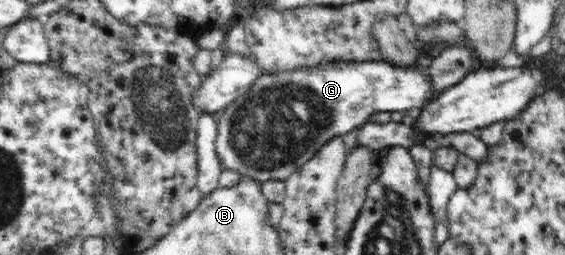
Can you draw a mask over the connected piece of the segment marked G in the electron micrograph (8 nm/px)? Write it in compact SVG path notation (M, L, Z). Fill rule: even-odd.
M328 62L316 68L300 68L290 72L264 73L242 96L221 112L217 112L216 152L226 170L235 170L245 177L266 182L285 181L294 171L308 162L322 146L334 136L348 134L368 123L368 118L378 112L404 114L413 108L422 108L438 96L428 77L422 73L422 64L414 67L398 67L381 62Z

